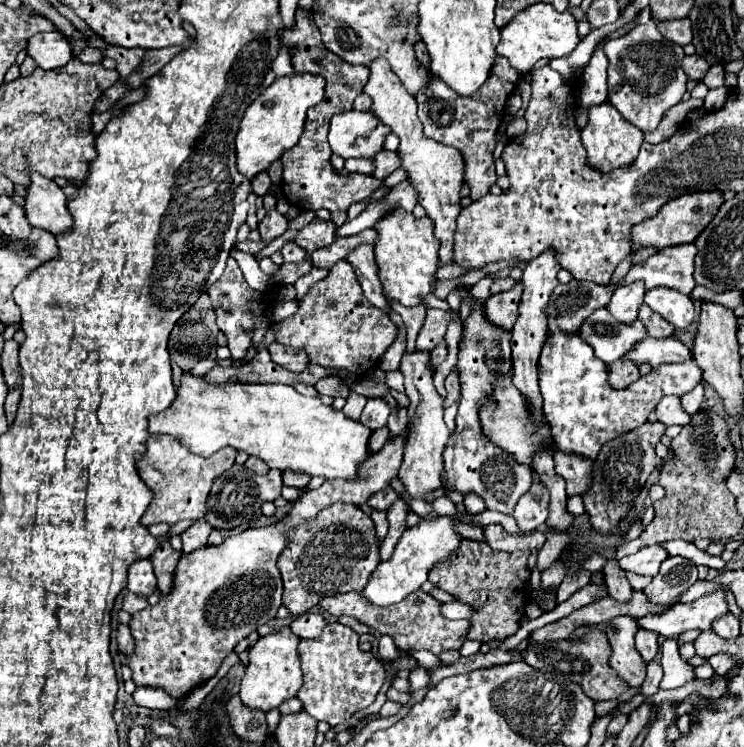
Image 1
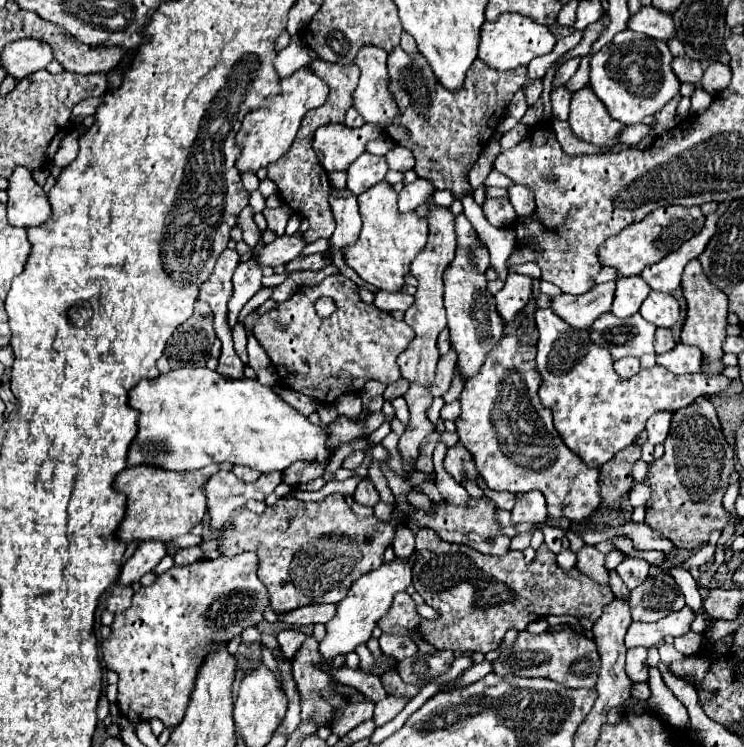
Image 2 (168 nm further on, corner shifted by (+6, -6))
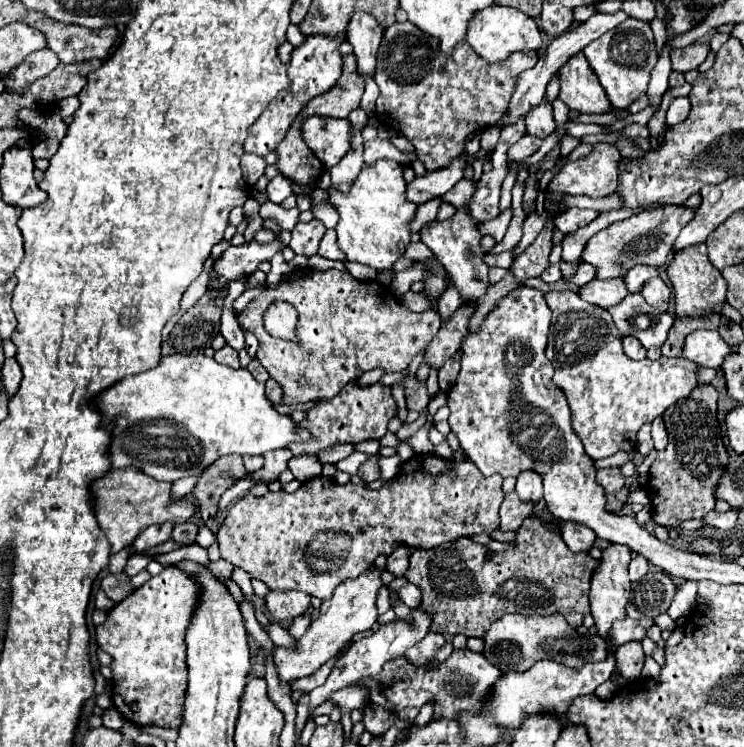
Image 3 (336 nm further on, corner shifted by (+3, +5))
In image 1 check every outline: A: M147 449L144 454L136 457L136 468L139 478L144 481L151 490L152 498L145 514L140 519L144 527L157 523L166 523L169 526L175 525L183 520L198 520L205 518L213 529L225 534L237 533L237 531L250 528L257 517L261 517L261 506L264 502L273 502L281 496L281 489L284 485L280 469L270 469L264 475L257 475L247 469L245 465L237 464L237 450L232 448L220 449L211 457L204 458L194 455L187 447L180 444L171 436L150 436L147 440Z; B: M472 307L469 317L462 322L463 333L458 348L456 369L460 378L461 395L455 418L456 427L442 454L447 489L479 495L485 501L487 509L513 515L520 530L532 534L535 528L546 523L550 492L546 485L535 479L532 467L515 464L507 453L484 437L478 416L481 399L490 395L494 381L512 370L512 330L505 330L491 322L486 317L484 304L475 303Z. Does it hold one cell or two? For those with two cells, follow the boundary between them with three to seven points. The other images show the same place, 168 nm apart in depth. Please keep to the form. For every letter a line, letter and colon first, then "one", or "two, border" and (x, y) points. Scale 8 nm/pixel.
A: two, border (236, 462), (212, 481), (207, 498), (208, 507), (204, 517)
B: two, border (535, 479), (515, 503), (512, 514)

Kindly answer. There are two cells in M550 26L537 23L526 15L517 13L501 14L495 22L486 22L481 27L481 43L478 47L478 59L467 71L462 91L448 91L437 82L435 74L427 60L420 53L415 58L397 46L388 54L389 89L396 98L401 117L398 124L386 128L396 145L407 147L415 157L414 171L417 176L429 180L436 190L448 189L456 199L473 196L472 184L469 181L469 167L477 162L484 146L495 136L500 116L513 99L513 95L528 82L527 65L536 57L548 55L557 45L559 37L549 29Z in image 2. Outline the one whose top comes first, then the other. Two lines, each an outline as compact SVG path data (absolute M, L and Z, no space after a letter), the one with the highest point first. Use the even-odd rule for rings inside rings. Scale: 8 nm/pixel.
M510 12L501 14L495 22L486 22L481 27L478 59L499 72L514 71L518 67L527 66L532 59L551 53L557 45L559 37L549 27L526 15Z
M397 46L388 54L389 89L396 98L401 117L398 124L386 128L396 145L407 147L415 157L417 176L429 180L436 190L448 189L456 199L473 196L469 167L477 162L484 146L495 136L500 116L513 95L528 82L527 66L499 72L476 59L467 71L462 91L448 91L437 82L427 60L420 53L415 58Z

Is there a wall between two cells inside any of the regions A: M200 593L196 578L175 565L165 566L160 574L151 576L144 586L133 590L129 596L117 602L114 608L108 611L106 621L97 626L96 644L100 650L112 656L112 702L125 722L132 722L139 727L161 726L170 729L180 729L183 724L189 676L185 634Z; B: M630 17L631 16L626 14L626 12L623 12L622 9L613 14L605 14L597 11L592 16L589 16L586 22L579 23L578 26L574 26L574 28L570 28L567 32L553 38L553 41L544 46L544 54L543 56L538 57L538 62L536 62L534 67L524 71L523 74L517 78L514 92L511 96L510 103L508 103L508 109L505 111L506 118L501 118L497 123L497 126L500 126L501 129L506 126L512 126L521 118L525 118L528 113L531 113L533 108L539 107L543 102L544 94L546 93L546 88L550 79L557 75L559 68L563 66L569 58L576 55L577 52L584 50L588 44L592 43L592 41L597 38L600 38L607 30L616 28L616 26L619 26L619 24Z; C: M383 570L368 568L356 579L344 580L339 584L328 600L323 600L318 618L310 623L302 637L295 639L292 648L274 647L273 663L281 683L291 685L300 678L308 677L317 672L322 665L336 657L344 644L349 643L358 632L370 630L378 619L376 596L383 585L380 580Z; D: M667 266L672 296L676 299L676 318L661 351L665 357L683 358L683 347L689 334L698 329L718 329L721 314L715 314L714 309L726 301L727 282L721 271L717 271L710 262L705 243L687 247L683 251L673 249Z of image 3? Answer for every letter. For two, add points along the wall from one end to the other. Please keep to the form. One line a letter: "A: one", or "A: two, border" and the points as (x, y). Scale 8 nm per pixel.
A: one
B: one
C: one
D: two, border (713, 313), (699, 317), (676, 317)

